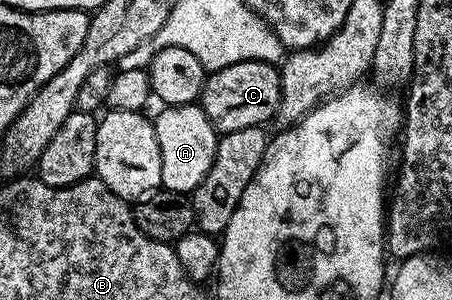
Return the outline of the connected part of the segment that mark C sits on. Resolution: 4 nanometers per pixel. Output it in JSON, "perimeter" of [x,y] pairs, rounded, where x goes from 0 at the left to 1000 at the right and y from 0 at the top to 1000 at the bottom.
{"perimeter":[[[575,200],[524,207],[515,220],[498,220],[465,243],[451,263],[445,357],[478,443],[500,447],[544,427],[571,427],[588,417],[588,400],[611,397],[624,297],[626,257],[611,217]]]}

